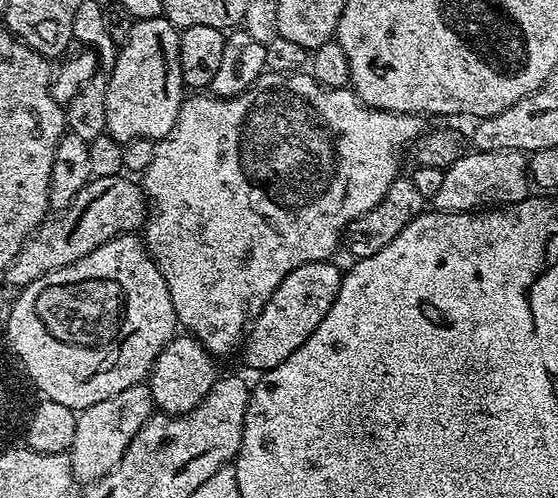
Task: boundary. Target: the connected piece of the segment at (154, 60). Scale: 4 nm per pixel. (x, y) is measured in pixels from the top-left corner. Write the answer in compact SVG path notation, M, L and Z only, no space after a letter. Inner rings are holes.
M139 19L136 20L127 37L127 41L120 44L115 65L108 72L106 85L106 127L118 143L124 145L132 139L159 140L177 123L179 109L187 95L187 88L181 70L179 69L179 41L181 36L178 28L168 19Z

